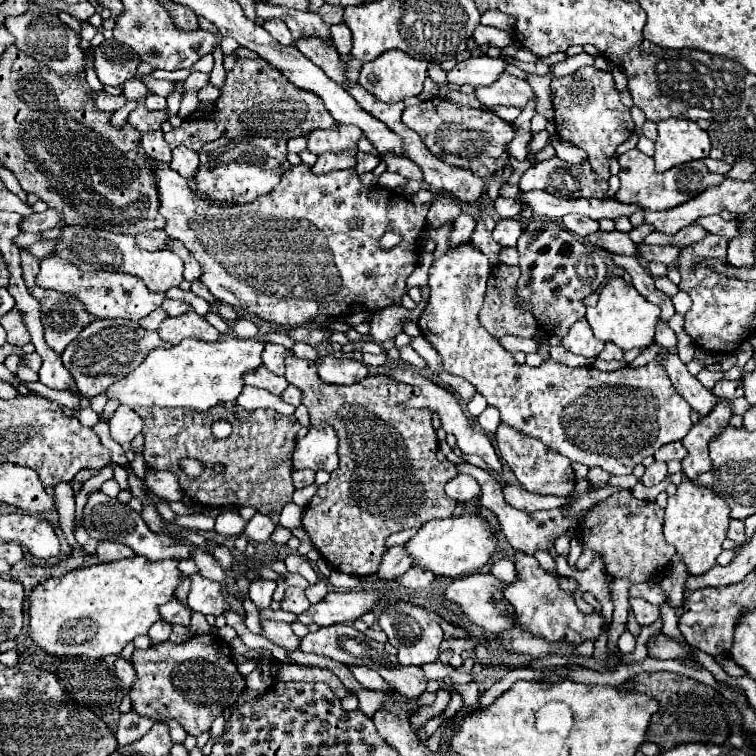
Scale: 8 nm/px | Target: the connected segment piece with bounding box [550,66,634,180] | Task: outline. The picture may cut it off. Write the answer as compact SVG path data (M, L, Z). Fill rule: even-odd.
M584 66L570 76L554 78L550 86L554 90L552 106L554 106L554 114L556 114L554 120L560 138L586 150L590 154L588 160L594 172L600 178L608 180L610 168L606 154L614 154L616 148L634 132L630 110L620 102L620 92L616 90L616 82L612 74L596 70L594 66Z

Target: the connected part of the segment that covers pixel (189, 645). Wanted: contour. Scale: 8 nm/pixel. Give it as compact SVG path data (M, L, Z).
M200 634L200 636L194 636L182 644L174 644L174 642L166 640L160 644L152 644L150 648L136 648L131 661L136 672L136 682L130 688L132 708L138 710L138 714L142 714L142 716L154 718L156 722L164 722L166 718L174 718L192 736L198 736L200 732L210 730L216 714L222 708L226 708L226 728L228 728L230 712L236 706L252 702L266 692L268 686L262 680L260 666L264 662L264 658L272 656L270 650L260 650L260 656L254 658L256 670L246 676L248 686L246 686L246 692L240 696L240 692L244 690L244 676L238 674L236 664L232 662L230 648L240 648L240 652L244 656L250 650L240 638L234 638L230 642L230 646L226 642L226 666L224 666L224 646L222 646L220 638L214 634L212 634L212 640L210 640L210 634Z

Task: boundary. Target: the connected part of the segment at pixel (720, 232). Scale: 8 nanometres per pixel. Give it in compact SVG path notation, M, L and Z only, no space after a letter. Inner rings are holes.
M704 216L696 220L698 226L702 226L706 232L716 234L716 236L726 236L726 238L734 238L738 236L738 220L724 220L720 216Z

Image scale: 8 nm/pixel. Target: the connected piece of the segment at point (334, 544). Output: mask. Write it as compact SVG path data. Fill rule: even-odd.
M286 354L286 380L302 390L302 404L310 412L310 422L316 428L326 424L334 426L340 448L340 468L330 474L330 480L318 486L318 492L310 500L304 512L302 526L308 532L312 544L324 556L328 564L336 570L354 574L354 576L368 576L376 572L376 566L382 558L382 544L384 540L400 530L422 526L434 518L450 518L454 514L456 502L446 496L444 486L450 478L458 472L454 464L440 462L436 458L438 452L438 438L432 428L432 412L430 410L412 410L406 408L404 402L418 394L418 386L410 386L404 382L396 382L384 374L370 374L364 382L352 386L336 386L324 384L318 378L316 364L310 360L296 358L294 354Z

